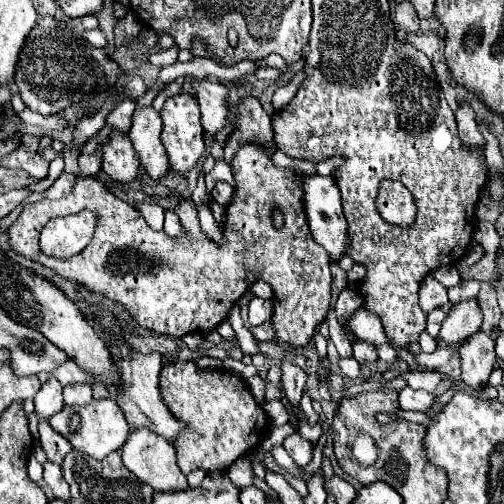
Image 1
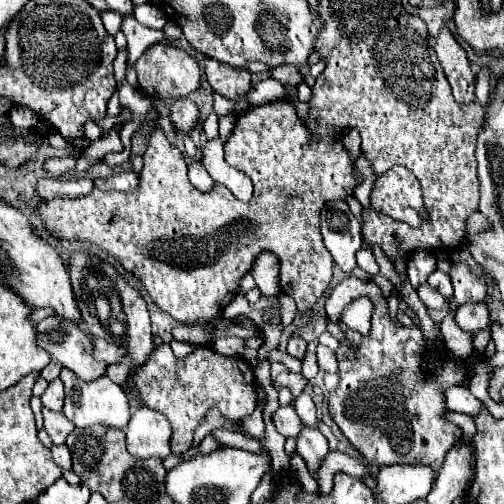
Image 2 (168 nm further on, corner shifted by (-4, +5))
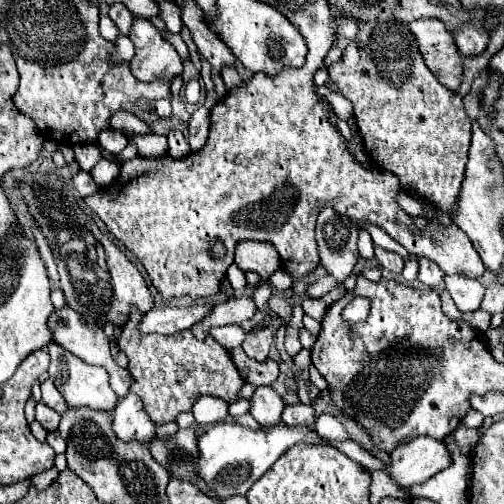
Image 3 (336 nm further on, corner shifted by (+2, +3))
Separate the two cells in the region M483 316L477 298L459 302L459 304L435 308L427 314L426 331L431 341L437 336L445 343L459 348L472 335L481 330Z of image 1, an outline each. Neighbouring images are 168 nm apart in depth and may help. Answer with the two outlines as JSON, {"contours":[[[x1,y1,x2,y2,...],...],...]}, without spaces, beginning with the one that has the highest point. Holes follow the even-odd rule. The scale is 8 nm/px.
{"contours":[[[477,298,459,302,451,306,439,330,439,337,459,348,459,345,465,343,472,335,476,335,481,330,483,316]],[[451,305,435,308,434,311,427,314,426,329,424,329,424,331,429,334,431,341,434,342,435,339,437,339,440,327,444,319,447,318,449,310,451,310]]]}

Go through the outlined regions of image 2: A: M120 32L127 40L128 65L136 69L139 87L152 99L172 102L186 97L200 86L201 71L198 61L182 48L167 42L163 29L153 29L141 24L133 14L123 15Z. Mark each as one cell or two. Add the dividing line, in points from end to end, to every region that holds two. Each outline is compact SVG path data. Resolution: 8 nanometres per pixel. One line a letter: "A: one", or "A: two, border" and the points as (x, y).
A: two, border (166, 41), (162, 40), (152, 43), (140, 55), (134, 66)

